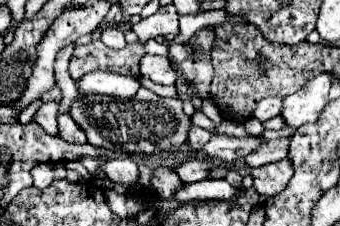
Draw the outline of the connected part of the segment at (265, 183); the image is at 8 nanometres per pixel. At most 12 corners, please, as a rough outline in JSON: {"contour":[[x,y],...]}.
{"contour":[[287,158],[251,168],[259,196],[277,196],[291,180]]}

